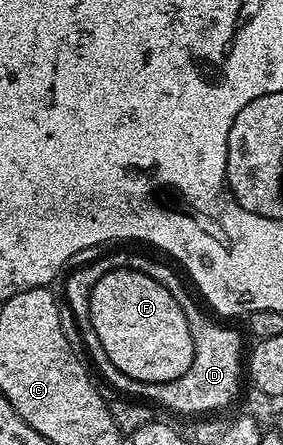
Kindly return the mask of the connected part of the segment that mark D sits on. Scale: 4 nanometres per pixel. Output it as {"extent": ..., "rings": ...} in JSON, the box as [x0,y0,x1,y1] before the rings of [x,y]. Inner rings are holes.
{"extent":[64,251,243,417],"rings":[[[117,251],[114,255],[105,255],[102,259],[93,259],[90,263],[83,264],[78,271],[70,270],[68,272],[64,302],[67,304],[68,314],[69,311],[73,314],[72,322],[83,333],[85,347],[89,350],[90,360],[88,359],[88,362],[94,368],[97,366],[101,370],[102,377],[115,390],[122,391],[125,394],[122,396],[132,397],[137,401],[148,401],[158,408],[160,408],[159,406],[166,407],[167,410],[178,411],[181,415],[201,417],[204,416],[201,415],[204,411],[217,411],[220,407],[227,406],[232,401],[233,394],[240,389],[241,379],[243,383],[243,347],[241,351],[241,339],[231,328],[216,323],[216,321],[221,322],[216,318],[213,318],[214,320],[208,319],[201,312],[202,304],[195,298],[194,292],[188,286],[185,288],[181,284],[182,276],[176,270],[173,272],[168,267],[168,265],[170,266],[168,262],[165,263],[160,263],[159,260],[152,259],[149,255],[132,255],[129,251]],[[116,267],[130,267],[132,271],[147,273],[152,279],[159,281],[159,285],[166,287],[175,297],[175,301],[179,301],[179,305],[183,309],[183,317],[187,317],[187,325],[191,329],[191,337],[193,338],[191,369],[187,369],[187,373],[183,373],[183,377],[160,385],[135,381],[135,377],[127,377],[127,373],[121,373],[117,366],[111,363],[111,357],[107,357],[107,353],[101,351],[99,337],[95,337],[95,329],[89,327],[89,288],[95,285],[95,281],[99,281],[99,277],[103,277],[103,273],[113,271]]]}

